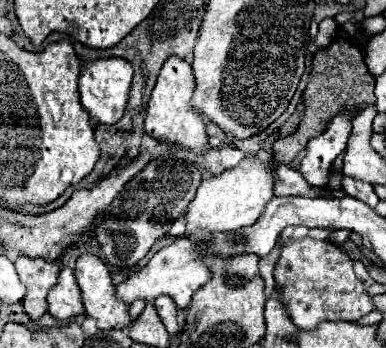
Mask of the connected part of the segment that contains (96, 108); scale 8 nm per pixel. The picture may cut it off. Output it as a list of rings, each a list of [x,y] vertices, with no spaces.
[[[99,58],[85,64],[79,76],[79,94],[85,110],[101,124],[115,124],[125,110],[129,98],[129,86],[133,78],[133,66],[125,58]]]

